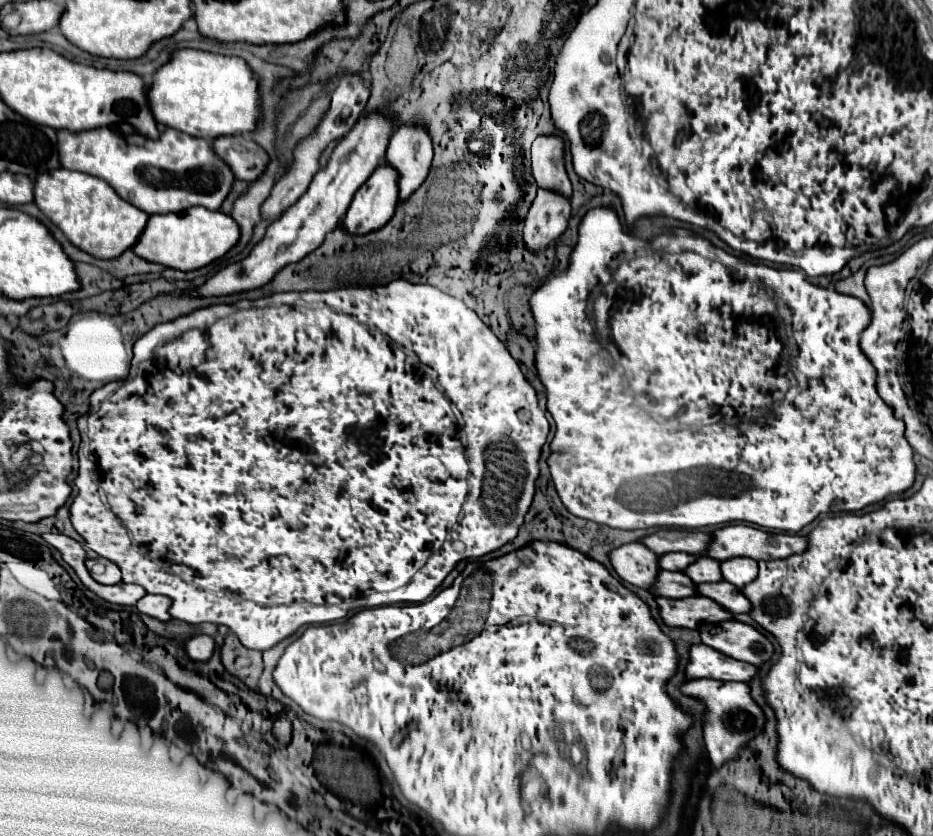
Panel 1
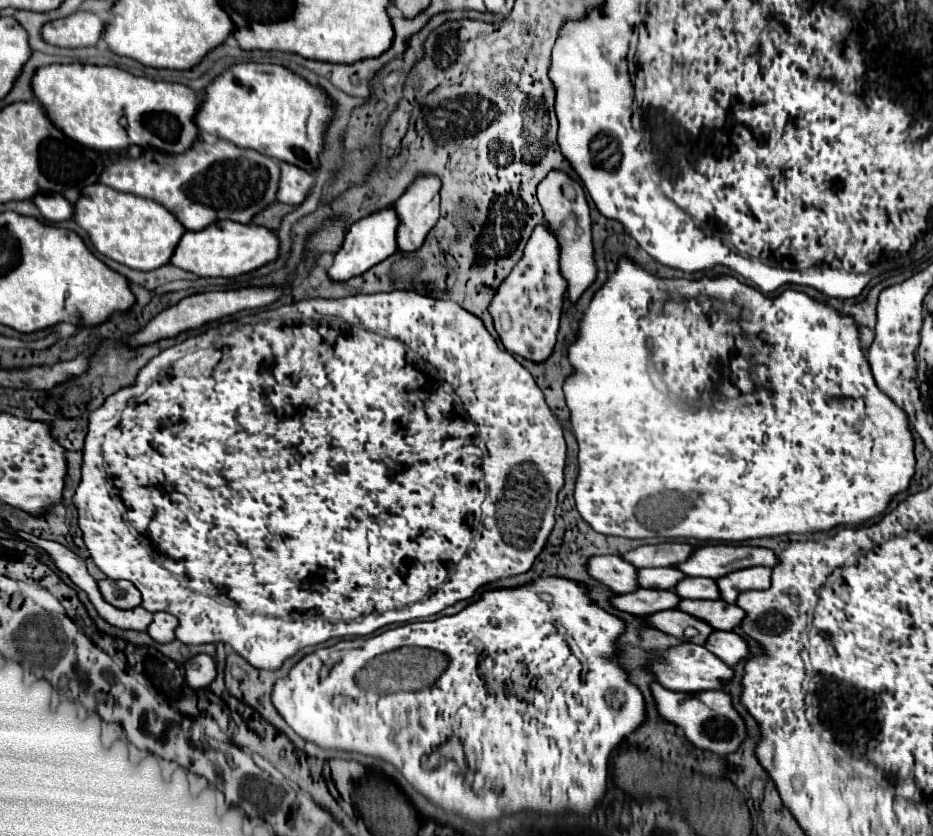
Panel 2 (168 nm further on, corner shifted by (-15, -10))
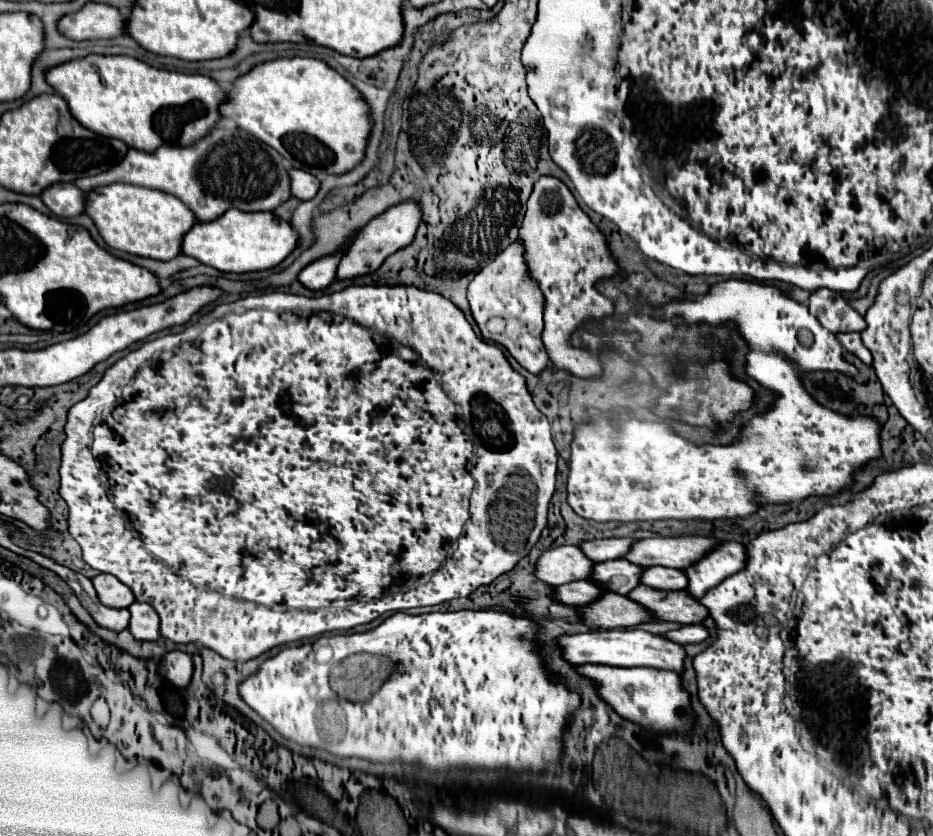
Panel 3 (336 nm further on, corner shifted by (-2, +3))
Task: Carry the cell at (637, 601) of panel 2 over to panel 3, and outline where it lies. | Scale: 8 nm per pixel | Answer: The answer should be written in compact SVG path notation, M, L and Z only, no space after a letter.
M584 580L584 582L572 582L572 584L560 586L556 592L556 598L562 600L564 604L586 606L586 604L598 600L602 594L606 594L606 590L596 588L596 584L592 580Z

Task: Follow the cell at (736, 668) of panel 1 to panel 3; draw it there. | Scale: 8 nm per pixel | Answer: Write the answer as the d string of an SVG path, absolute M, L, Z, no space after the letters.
M600 630L600 632L586 632L586 634L572 634L562 636L560 646L564 650L564 658L572 664L608 664L608 666L648 666L648 668L662 668L682 674L686 650L682 644L668 640L662 634L650 634L646 630Z

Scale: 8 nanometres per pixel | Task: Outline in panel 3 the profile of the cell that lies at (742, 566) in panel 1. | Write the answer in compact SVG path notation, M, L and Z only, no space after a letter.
M722 542L718 548L708 552L700 562L686 568L688 592L702 598L704 592L718 586L726 576L746 568L746 546L740 542Z

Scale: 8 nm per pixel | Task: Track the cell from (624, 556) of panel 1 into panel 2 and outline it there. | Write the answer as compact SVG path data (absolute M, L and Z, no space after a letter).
M591 557L587 561L587 573L613 593L631 593L637 589L637 569L633 565L627 565L627 561L621 557Z

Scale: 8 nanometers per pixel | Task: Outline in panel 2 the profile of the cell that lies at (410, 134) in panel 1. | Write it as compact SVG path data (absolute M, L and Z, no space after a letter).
M417 177L395 203L399 217L397 251L413 253L423 245L427 233L439 219L439 189L441 181L437 177Z

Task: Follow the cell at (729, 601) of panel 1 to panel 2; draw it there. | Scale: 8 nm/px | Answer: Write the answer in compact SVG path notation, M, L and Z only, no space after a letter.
M679 601L675 607L683 613L691 613L693 617L709 623L715 631L731 631L735 629L745 613L737 605L727 605L725 601Z

